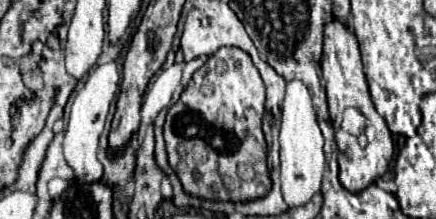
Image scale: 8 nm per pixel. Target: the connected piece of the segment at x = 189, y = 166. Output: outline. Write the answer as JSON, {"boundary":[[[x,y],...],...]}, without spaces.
{"boundary":[[[223,46],[215,52],[195,74],[193,88],[187,88],[181,98],[167,110],[163,138],[169,166],[181,180],[189,196],[223,200],[223,202],[251,202],[267,196],[271,178],[267,170],[267,144],[261,132],[261,118],[265,112],[265,86],[247,52],[241,48]]]}

